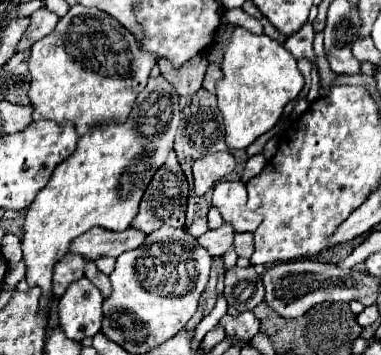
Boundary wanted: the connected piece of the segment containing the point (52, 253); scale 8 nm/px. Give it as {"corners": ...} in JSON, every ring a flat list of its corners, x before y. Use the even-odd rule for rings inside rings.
{"corners":[[162,75,150,77,134,103,130,119,124,123,110,121,96,125,78,139,74,153,52,171,50,181,36,195,26,213,22,237,26,281,28,285,38,285,42,289,42,309,50,309,52,267,58,257,68,253,68,245,74,237,92,227,112,231,130,227,146,185,172,151,178,125,180,109,176,89]]}

